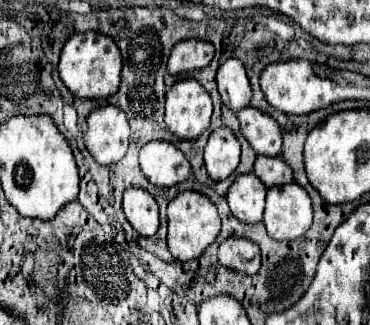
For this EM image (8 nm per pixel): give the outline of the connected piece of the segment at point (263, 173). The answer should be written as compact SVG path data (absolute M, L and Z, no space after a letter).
M258 157L254 173L266 187L280 187L294 181L292 169L280 157Z

